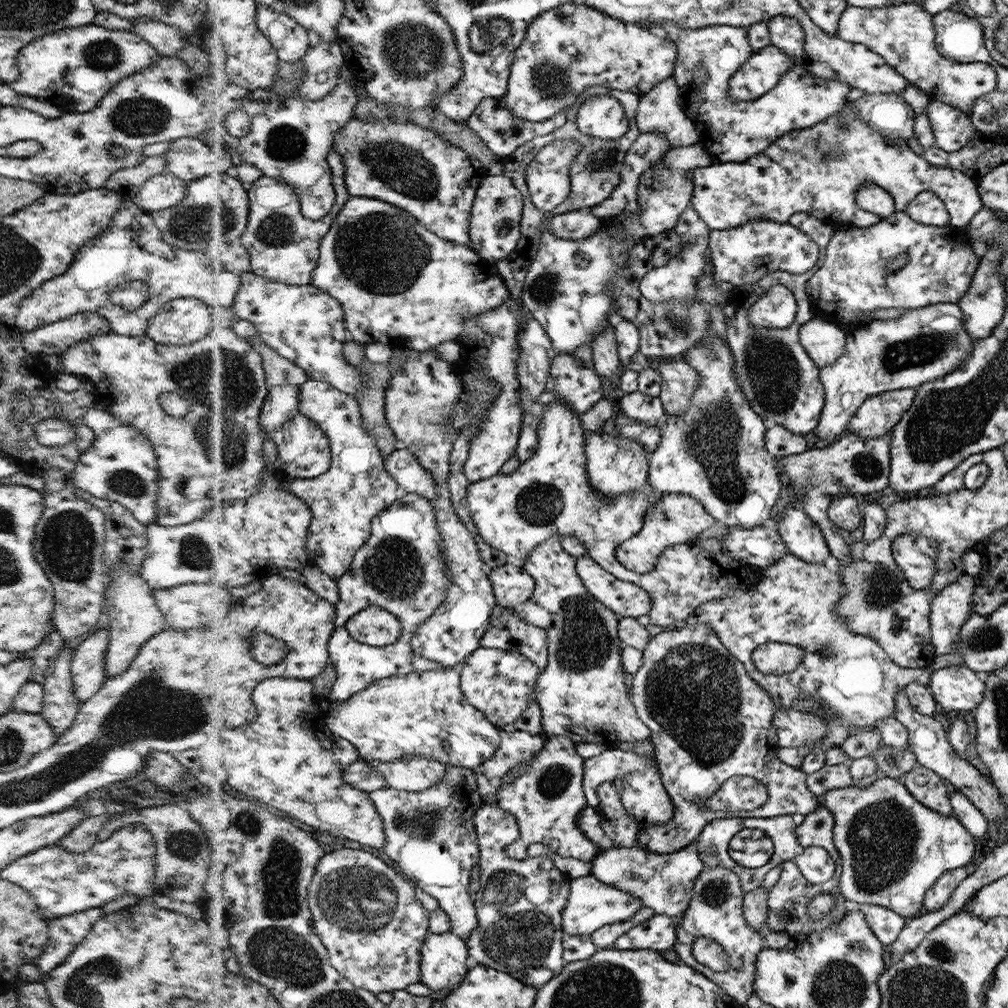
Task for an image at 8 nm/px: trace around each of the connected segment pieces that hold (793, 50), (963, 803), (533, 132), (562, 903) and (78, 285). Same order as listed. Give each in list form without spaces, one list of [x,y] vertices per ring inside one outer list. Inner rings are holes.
[[[778,15],[768,22],[771,44],[788,52],[792,61],[802,58],[806,46],[807,34],[803,25],[792,16]]]
[[[951,788],[949,800],[953,809],[953,817],[960,821],[976,839],[980,840],[981,837],[989,834],[990,824],[987,823],[983,812],[961,790]]]
[[[488,98],[481,101],[481,104],[474,110],[471,116],[464,121],[465,126],[473,130],[478,138],[492,150],[496,156],[503,158],[511,156],[522,144],[536,139],[538,136],[544,136],[563,127],[567,122],[567,114],[558,112],[556,116],[544,120],[544,122],[532,122],[514,116],[508,108],[505,108],[504,101],[498,98]]]
[[[497,803],[476,812],[474,827],[481,853],[480,889],[474,895],[478,927],[466,941],[470,958],[540,988],[568,963],[563,959],[563,911],[570,898],[572,878],[556,868],[551,856],[520,861],[508,857],[506,851],[519,831],[519,822]]]
[[[126,195],[120,210],[112,216],[112,228],[80,247],[67,271],[50,281],[45,280],[19,303],[15,326],[20,334],[24,334],[77,313],[97,313],[109,323],[114,333],[140,337],[145,335],[150,320],[166,302],[192,297],[204,305],[227,309],[235,304],[242,285],[242,276],[230,272],[222,260],[212,260],[208,248],[187,250],[164,240],[152,216]],[[134,281],[150,288],[145,304],[137,310],[114,305],[110,291],[124,282]]]

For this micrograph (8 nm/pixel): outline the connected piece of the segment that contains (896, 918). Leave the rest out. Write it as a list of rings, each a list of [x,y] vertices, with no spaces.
[[[862,903],[856,904],[855,908],[864,912],[868,925],[884,944],[892,944],[907,924],[907,918],[883,906]]]

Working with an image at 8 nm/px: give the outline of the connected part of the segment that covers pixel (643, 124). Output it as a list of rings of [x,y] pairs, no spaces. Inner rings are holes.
[[[674,75],[660,83],[657,82],[652,90],[640,95],[640,98],[639,109],[636,112],[636,125],[640,128],[640,133],[662,131],[670,141],[670,149],[698,144],[701,131],[696,128],[692,119],[688,119],[687,113],[681,109],[678,83],[676,83]]]

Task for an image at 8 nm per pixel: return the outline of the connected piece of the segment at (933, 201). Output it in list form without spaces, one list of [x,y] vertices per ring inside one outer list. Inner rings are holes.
[[[924,191],[915,196],[915,199],[906,209],[908,216],[913,217],[920,224],[932,226],[948,226],[951,224],[951,215],[943,200],[936,193]]]

